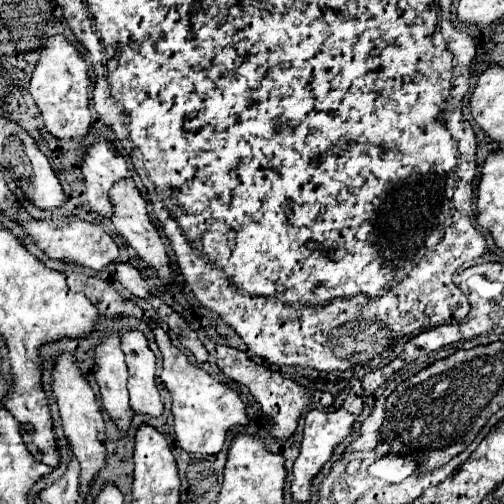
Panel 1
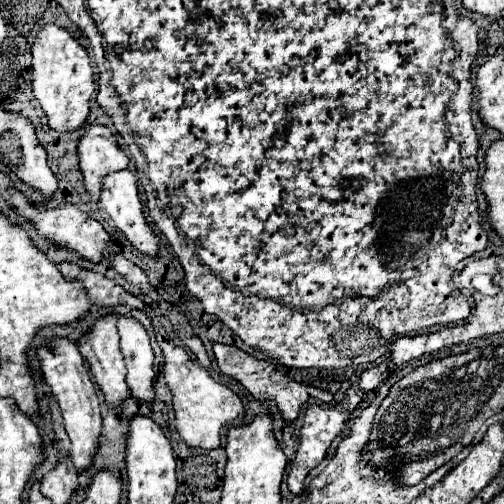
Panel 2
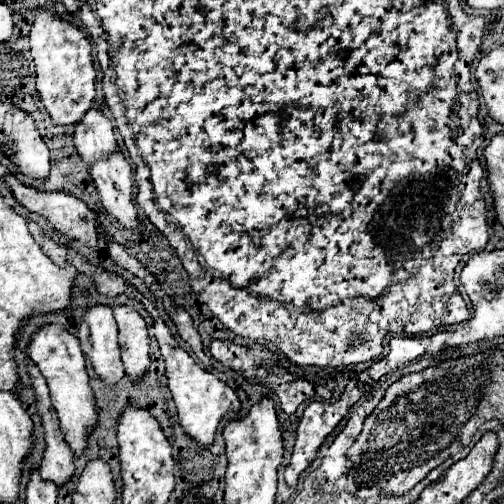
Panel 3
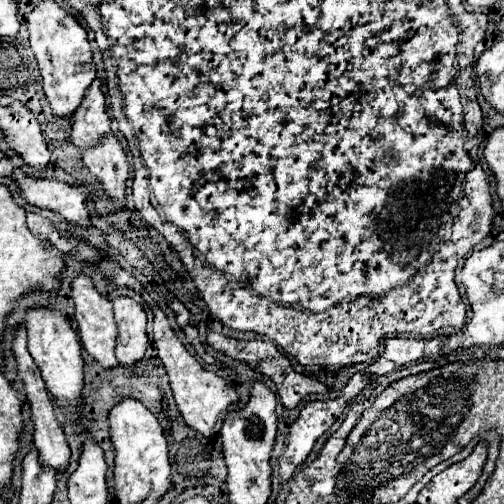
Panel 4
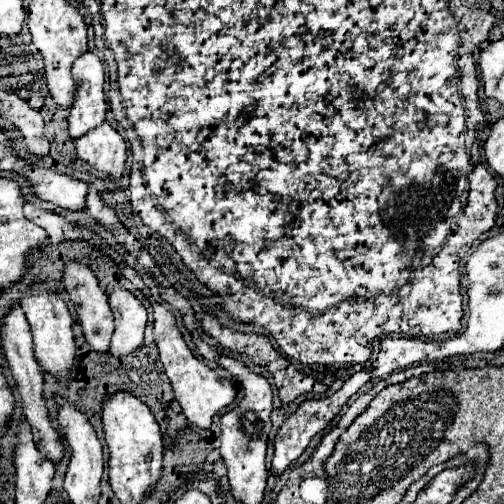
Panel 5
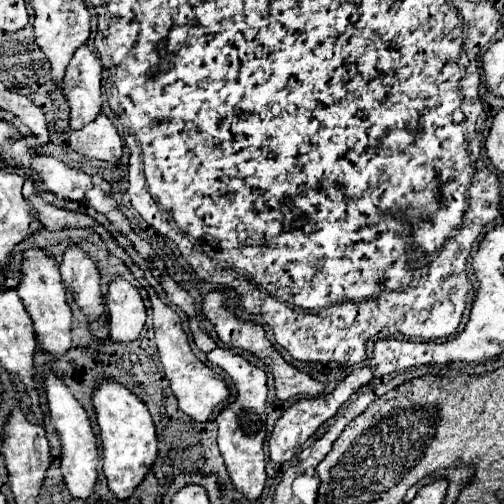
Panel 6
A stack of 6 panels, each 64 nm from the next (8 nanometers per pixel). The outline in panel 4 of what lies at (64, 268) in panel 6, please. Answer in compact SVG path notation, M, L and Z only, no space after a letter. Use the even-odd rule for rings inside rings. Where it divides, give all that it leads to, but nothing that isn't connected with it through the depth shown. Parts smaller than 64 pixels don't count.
M78 274L72 280L72 300L76 306L76 322L78 322L78 332L80 332L80 340L84 344L84 348L88 350L88 354L98 360L104 368L114 368L118 362L114 358L114 342L116 342L116 324L114 324L114 312L112 312L112 302L102 296L92 278L86 274Z

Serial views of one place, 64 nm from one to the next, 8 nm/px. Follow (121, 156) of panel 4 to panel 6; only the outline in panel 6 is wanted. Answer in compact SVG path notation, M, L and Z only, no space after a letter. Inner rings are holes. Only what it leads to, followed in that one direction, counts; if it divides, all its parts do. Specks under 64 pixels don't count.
M100 112L96 120L84 128L70 132L70 148L90 160L104 160L116 164L122 156L122 138L112 122Z

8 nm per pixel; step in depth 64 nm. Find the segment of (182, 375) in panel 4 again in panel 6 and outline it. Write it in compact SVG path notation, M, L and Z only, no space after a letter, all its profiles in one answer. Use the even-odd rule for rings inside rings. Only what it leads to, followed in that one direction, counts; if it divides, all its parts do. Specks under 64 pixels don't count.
M146 286L146 290L150 292L150 302L152 302L152 312L154 312L154 334L156 334L156 346L160 352L160 362L170 380L172 392L178 400L178 408L184 414L188 414L190 418L194 418L196 422L206 422L210 418L210 412L214 410L214 406L224 402L230 392L228 392L224 380L220 378L220 374L214 372L212 368L208 368L206 364L202 364L194 356L194 352L188 344L188 338L182 330L180 316L160 300L160 296L154 292L152 286Z

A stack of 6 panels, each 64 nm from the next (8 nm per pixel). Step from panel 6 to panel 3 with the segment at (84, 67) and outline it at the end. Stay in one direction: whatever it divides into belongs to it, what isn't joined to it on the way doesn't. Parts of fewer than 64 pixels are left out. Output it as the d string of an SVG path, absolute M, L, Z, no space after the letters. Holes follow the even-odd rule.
M92 102L88 112L82 116L82 120L76 124L74 130L74 146L78 154L84 158L86 166L94 164L96 160L112 154L118 150L114 126L100 110L98 102Z

